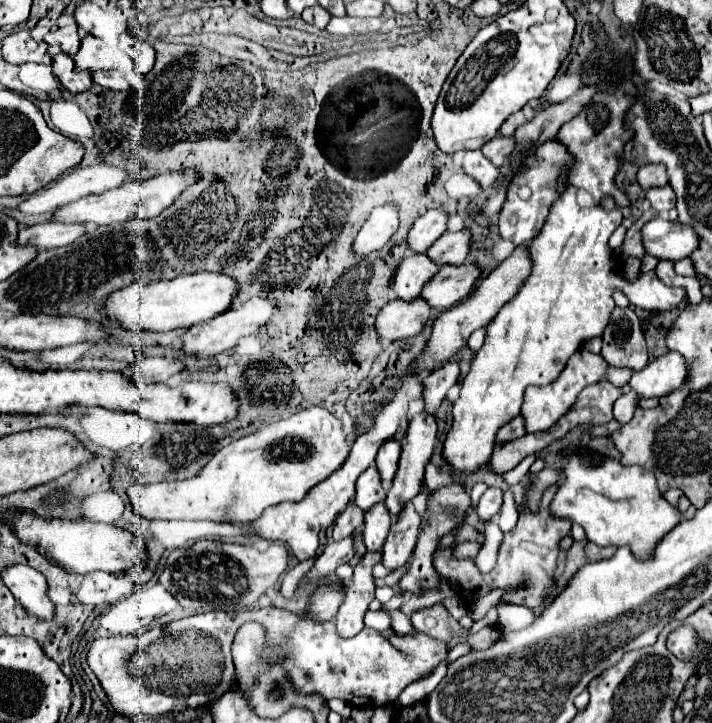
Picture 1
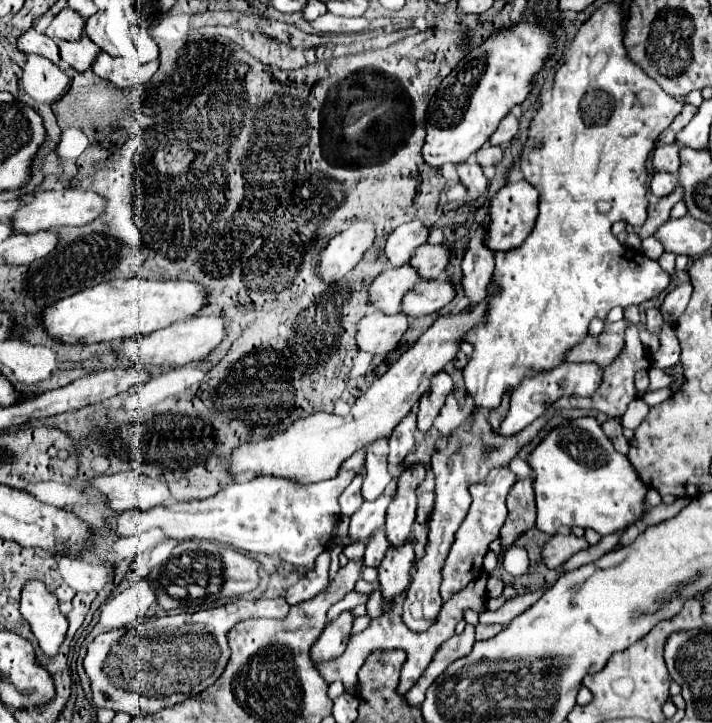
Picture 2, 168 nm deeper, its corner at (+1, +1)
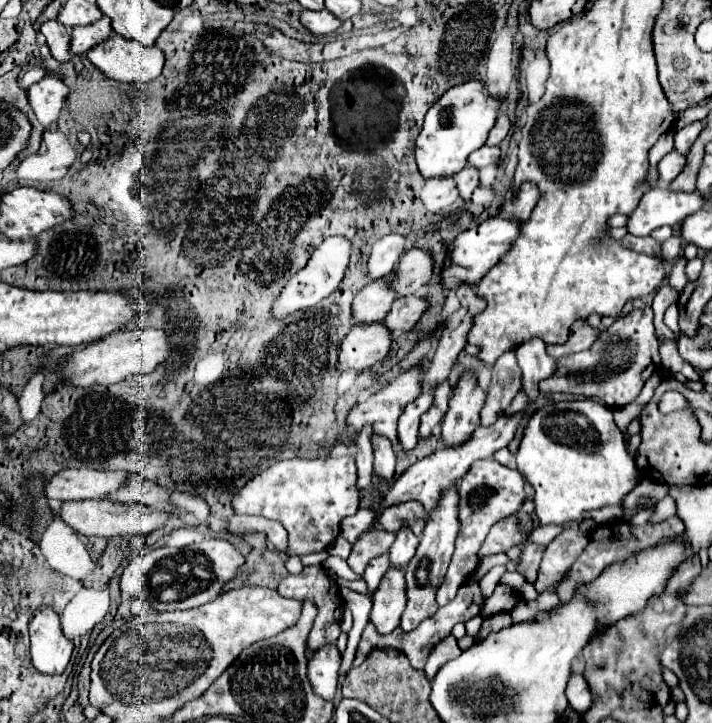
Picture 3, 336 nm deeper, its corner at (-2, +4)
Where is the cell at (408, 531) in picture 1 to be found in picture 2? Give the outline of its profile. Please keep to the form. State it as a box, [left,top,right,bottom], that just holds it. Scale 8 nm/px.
[379,539,415,599]

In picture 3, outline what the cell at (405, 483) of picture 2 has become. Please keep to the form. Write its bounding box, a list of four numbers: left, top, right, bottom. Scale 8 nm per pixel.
[388,528,418,568]

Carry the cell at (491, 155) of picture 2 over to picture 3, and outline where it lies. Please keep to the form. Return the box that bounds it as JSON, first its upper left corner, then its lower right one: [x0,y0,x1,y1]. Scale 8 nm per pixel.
[468,146,501,168]

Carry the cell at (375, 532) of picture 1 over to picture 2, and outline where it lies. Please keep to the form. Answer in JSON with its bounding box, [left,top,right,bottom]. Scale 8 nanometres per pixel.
[363,531,389,567]

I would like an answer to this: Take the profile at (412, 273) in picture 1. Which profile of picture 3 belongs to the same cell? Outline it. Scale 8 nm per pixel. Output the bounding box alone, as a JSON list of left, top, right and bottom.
[352,276,396,324]

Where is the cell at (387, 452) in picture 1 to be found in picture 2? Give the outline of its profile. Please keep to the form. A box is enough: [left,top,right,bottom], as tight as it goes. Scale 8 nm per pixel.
[387,413,417,465]

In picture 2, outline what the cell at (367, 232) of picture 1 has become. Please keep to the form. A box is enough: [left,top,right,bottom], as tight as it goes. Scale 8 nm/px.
[321,221,375,283]

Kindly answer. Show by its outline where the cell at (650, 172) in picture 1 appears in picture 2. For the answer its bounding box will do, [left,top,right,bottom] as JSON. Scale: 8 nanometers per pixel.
[653,143,679,173]

